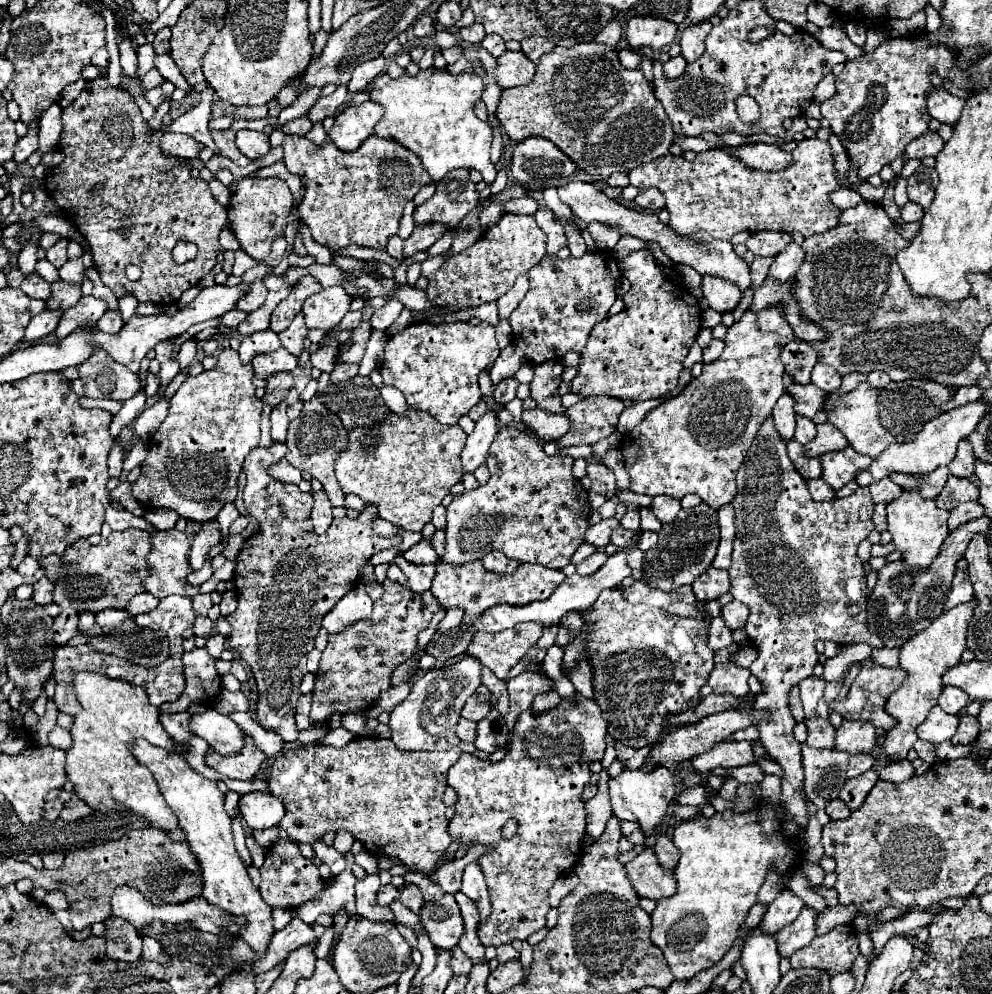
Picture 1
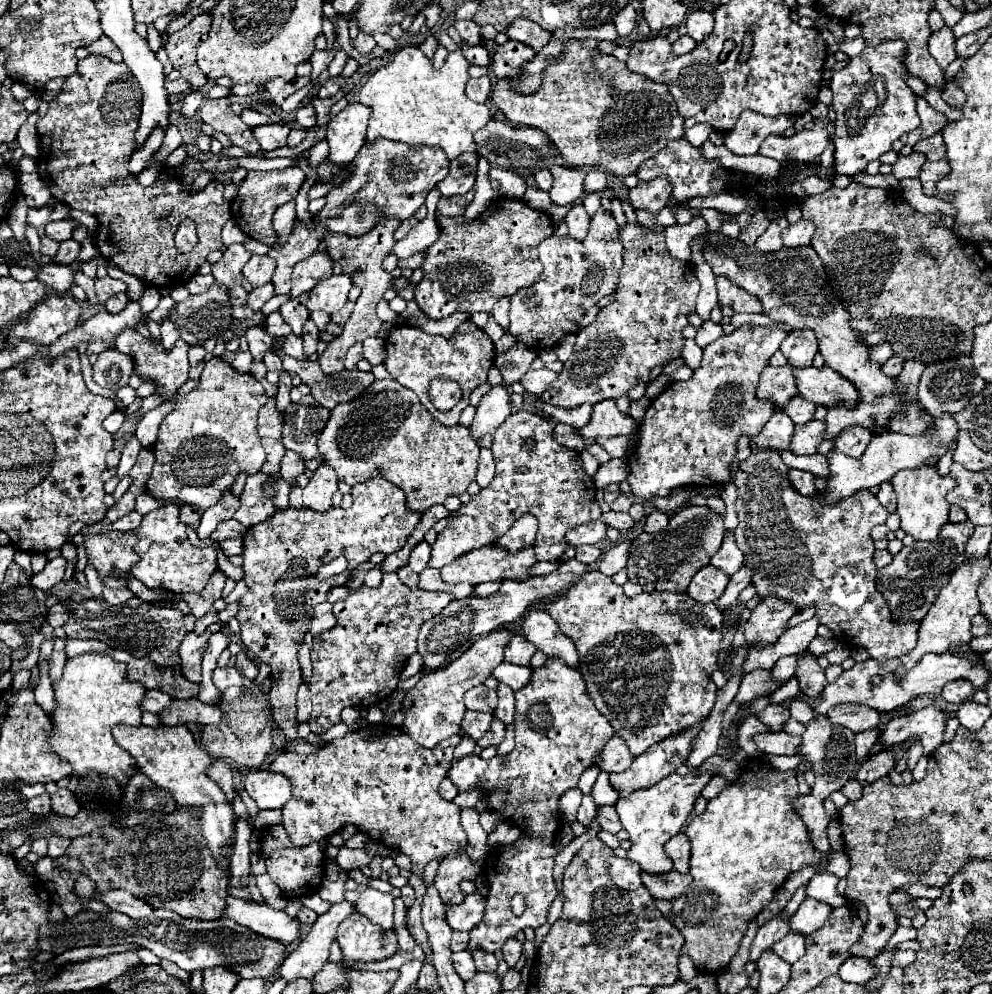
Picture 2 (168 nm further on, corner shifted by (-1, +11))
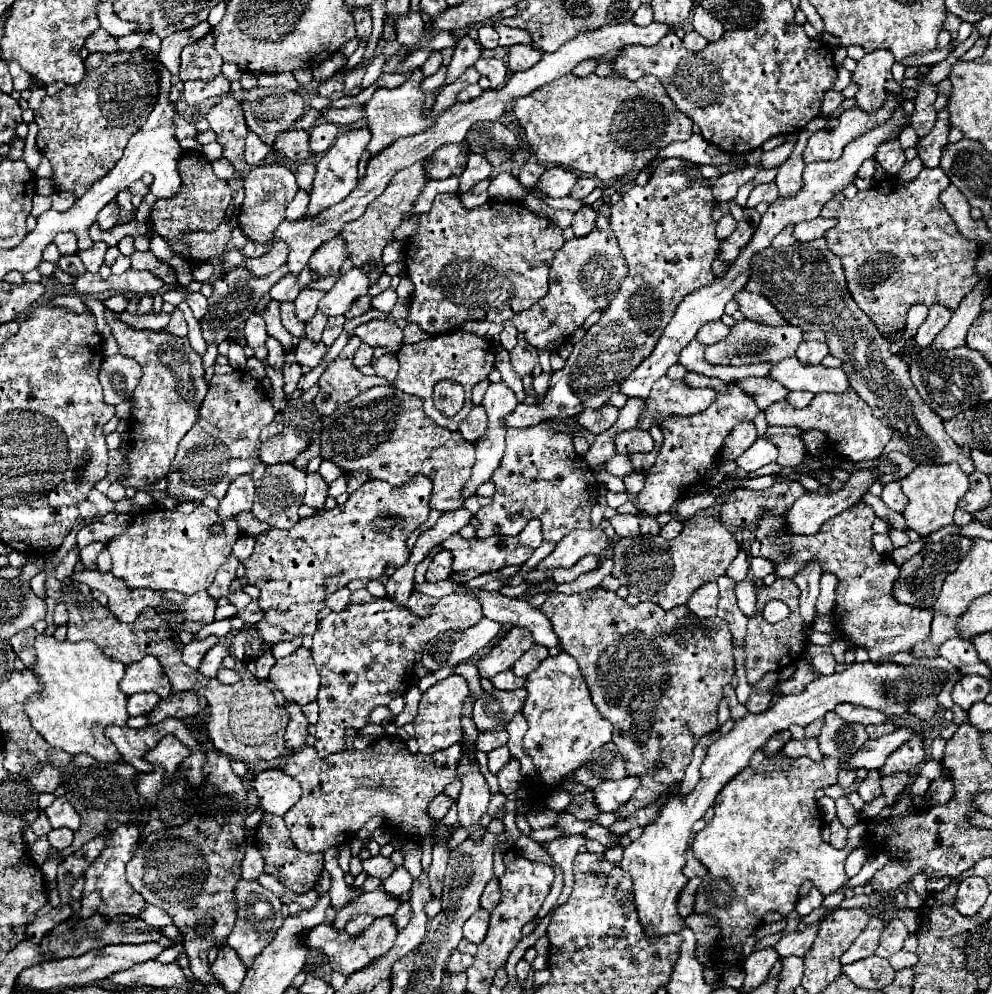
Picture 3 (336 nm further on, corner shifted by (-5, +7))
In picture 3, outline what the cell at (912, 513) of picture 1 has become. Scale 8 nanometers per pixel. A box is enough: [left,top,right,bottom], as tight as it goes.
[903,464,969,536]

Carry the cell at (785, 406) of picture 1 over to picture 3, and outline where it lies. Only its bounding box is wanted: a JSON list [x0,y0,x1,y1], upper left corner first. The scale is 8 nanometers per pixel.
[737,438,777,472]

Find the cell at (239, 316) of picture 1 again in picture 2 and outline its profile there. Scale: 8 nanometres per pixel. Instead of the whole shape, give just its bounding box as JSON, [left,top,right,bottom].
[245,282,275,310]

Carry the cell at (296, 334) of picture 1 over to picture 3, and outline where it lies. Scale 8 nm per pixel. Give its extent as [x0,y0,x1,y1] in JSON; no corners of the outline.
[295,288,325,322]

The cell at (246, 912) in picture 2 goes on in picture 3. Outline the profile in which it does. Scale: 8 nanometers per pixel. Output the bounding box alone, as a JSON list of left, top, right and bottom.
[305,916,397,976]

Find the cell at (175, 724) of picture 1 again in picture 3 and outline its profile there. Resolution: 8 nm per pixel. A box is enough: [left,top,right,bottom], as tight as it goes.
[127,692,159,716]

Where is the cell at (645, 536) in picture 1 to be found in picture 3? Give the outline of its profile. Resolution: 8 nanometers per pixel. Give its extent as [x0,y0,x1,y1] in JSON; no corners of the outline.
[661,520,683,538]

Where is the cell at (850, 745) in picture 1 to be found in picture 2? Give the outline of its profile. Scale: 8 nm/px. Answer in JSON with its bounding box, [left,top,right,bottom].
[827,704,881,734]

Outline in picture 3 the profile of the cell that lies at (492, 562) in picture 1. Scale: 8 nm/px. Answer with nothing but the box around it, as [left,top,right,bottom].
[517,520,543,548]

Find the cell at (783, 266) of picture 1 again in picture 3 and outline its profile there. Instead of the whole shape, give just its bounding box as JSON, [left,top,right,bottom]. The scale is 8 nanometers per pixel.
[793,216,837,242]

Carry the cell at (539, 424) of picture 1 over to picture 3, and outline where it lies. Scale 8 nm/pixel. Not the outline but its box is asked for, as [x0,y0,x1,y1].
[577,404,619,434]

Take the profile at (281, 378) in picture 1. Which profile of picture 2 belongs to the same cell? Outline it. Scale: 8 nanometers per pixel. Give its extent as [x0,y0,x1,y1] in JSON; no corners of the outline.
[265,354,283,384]

